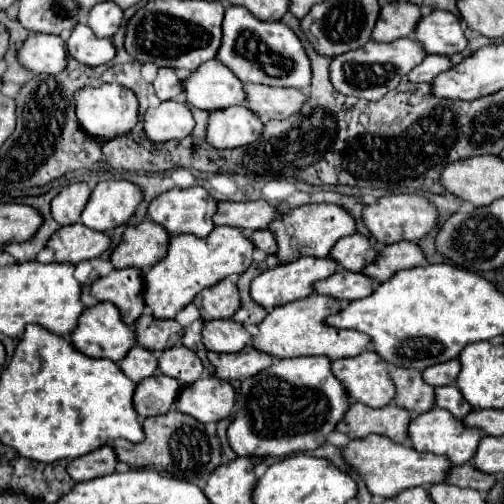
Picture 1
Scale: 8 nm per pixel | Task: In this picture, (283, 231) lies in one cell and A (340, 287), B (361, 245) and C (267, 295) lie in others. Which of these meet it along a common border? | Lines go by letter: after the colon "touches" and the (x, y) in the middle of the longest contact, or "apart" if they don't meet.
A: apart
B: touches (339, 239)
C: touches (305, 256)

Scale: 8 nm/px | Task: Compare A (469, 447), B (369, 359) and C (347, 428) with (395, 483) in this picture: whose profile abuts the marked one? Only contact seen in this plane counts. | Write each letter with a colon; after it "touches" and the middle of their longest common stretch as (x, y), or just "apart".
A: touches (432, 453)
B: apart
C: touches (381, 435)

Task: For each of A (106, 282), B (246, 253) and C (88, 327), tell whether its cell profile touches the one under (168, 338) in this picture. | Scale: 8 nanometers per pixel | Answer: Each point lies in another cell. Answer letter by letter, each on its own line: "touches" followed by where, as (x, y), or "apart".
A: touches (139, 318)
B: touches (156, 317)
C: touches (135, 335)

